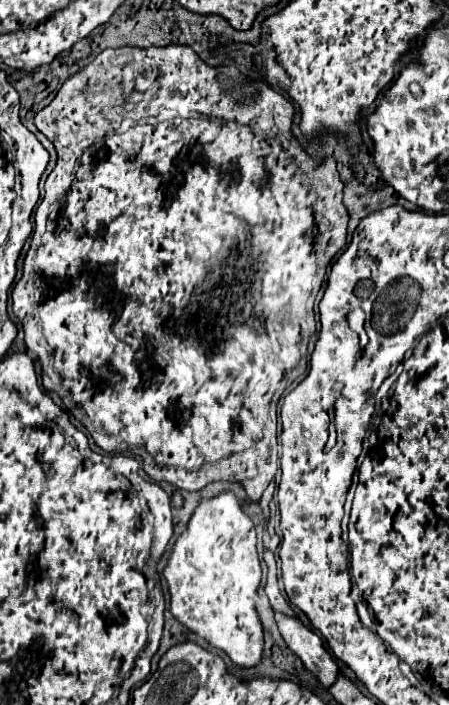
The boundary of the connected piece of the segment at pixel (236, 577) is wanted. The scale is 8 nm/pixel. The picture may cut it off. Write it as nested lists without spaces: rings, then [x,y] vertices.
[[[222,493],[212,499],[202,499],[194,511],[188,529],[178,537],[172,563],[164,569],[164,577],[170,589],[170,611],[190,631],[206,639],[210,645],[228,653],[232,663],[240,667],[256,667],[262,661],[262,627],[256,611],[258,585],[260,585],[260,561],[256,553],[256,529],[254,521],[242,513],[234,493]]]

